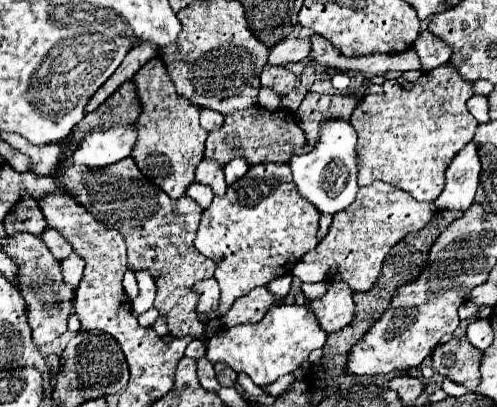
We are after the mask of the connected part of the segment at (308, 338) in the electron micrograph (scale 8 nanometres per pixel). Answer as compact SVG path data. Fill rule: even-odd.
M292 275L278 277L268 283L268 291L274 293L276 301L266 311L264 319L258 323L244 323L228 329L220 329L208 339L206 359L216 365L224 363L236 373L246 373L256 385L270 385L282 375L294 373L314 349L320 349L326 343L326 333L320 329L314 311L308 305L288 305L284 303L286 293L290 291Z

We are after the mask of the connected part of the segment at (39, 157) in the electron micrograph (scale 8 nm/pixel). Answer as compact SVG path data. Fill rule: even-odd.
M2 133L2 139L32 159L32 167L38 177L50 177L56 173L56 161L60 157L60 147L56 143L32 145L30 141L26 141L24 137L20 137L16 133Z

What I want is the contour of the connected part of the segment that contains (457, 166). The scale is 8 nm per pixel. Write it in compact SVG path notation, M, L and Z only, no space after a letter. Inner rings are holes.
M472 141L452 159L446 169L446 187L434 205L442 211L466 211L480 183L480 157Z

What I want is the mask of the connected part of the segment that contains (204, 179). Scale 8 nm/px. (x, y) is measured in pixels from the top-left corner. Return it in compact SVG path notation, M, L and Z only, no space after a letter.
M202 161L196 169L196 181L202 185L212 187L214 195L224 195L226 193L226 183L224 183L224 173L222 167L216 163Z

